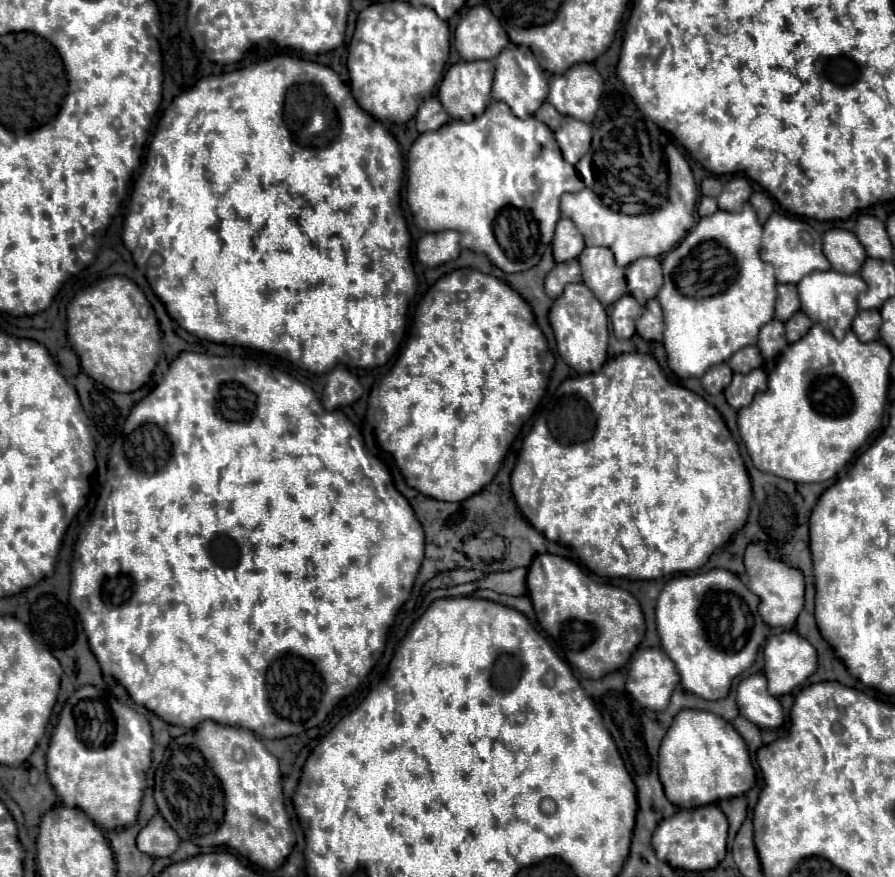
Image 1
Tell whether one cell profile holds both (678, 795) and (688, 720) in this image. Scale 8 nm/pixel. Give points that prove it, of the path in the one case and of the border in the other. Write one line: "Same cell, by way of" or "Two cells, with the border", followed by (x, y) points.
Same cell, by way of (696, 781)

